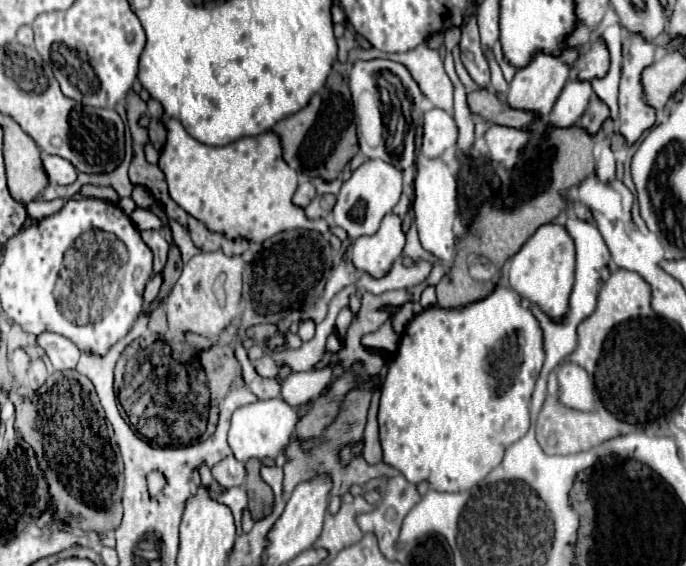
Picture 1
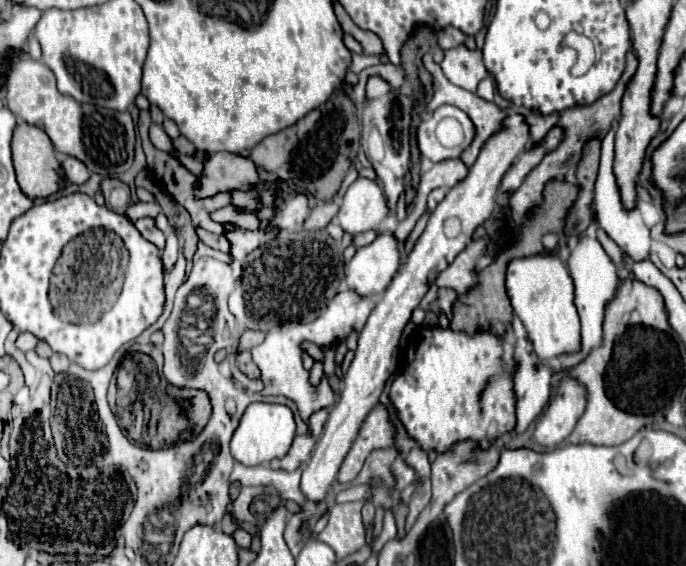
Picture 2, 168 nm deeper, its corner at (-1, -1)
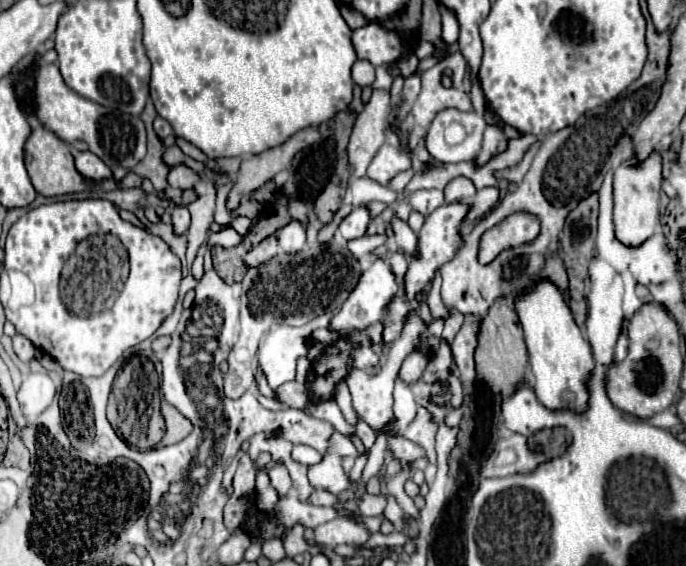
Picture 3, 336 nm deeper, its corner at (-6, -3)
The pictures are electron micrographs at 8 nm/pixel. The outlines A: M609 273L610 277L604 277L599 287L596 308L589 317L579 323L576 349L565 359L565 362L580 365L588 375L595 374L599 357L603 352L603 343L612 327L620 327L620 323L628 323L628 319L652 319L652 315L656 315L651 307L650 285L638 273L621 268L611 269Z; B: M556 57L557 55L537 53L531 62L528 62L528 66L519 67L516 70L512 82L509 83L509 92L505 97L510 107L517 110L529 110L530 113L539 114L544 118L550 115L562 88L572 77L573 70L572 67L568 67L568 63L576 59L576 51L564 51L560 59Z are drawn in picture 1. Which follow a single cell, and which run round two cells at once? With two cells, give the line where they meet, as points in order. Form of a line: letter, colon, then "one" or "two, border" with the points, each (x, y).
A: one
B: one

